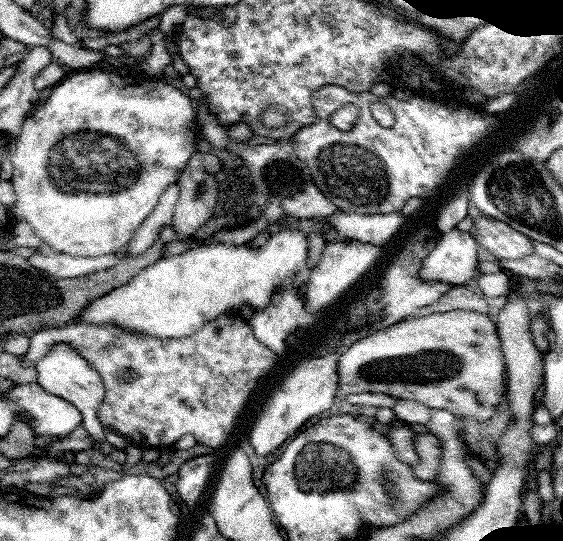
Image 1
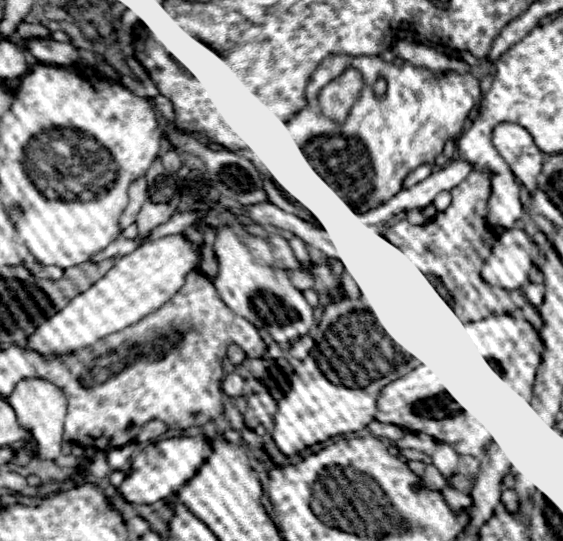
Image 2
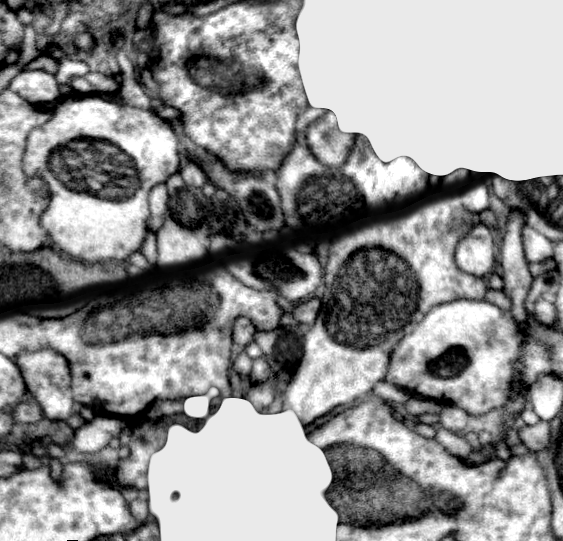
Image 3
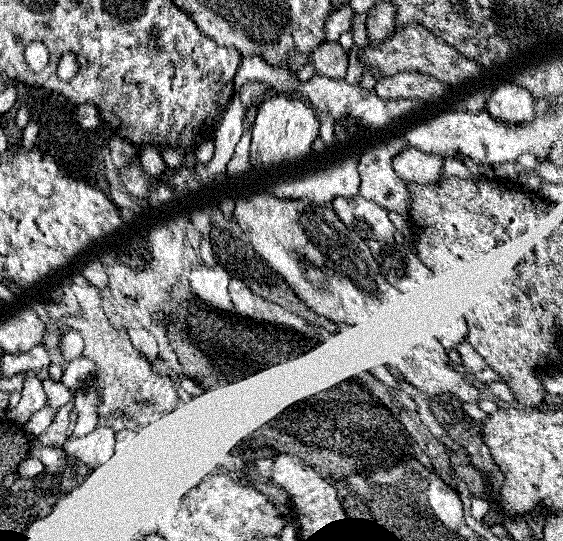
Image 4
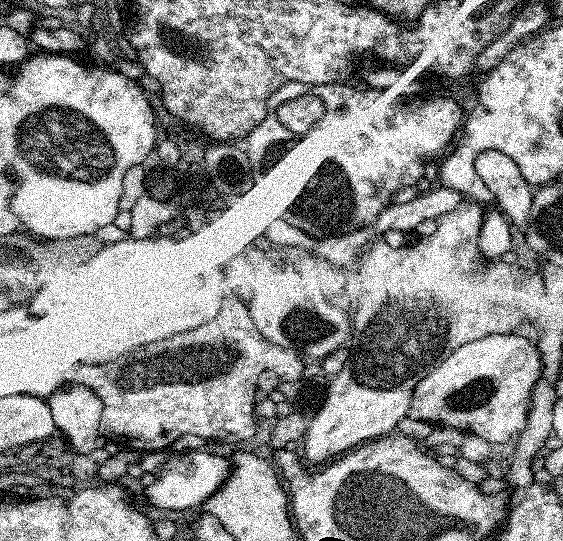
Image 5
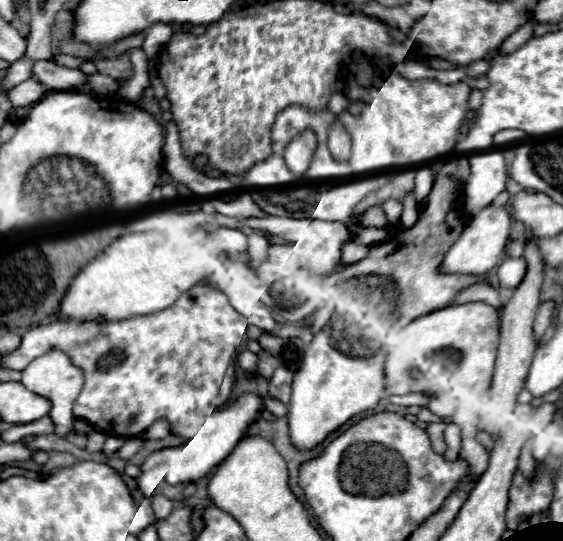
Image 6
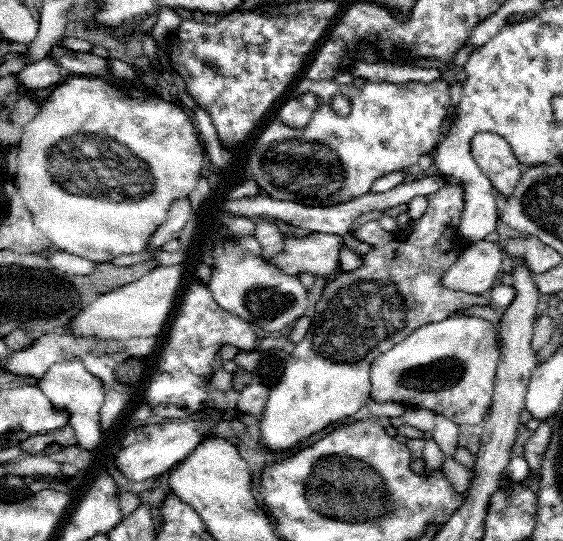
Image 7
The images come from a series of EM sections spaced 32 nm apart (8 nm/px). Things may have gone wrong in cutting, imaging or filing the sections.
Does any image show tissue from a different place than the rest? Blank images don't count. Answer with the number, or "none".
4

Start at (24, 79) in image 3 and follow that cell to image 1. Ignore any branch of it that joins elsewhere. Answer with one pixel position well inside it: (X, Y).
(49, 77)

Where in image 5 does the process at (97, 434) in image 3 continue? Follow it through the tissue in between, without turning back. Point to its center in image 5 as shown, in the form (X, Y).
(111, 471)

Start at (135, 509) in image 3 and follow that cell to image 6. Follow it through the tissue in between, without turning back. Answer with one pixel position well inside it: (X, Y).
(162, 506)

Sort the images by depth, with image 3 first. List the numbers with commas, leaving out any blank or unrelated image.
3, 5, 2, 7, 6, 1

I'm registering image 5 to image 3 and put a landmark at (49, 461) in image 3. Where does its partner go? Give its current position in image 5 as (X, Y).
(62, 493)

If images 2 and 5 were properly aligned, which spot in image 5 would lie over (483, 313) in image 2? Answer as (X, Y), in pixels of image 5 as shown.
(477, 336)

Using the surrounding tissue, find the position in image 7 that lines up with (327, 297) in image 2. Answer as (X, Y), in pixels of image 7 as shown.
(322, 273)

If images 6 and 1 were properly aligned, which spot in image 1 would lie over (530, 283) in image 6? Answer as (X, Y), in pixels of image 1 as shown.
(514, 293)

